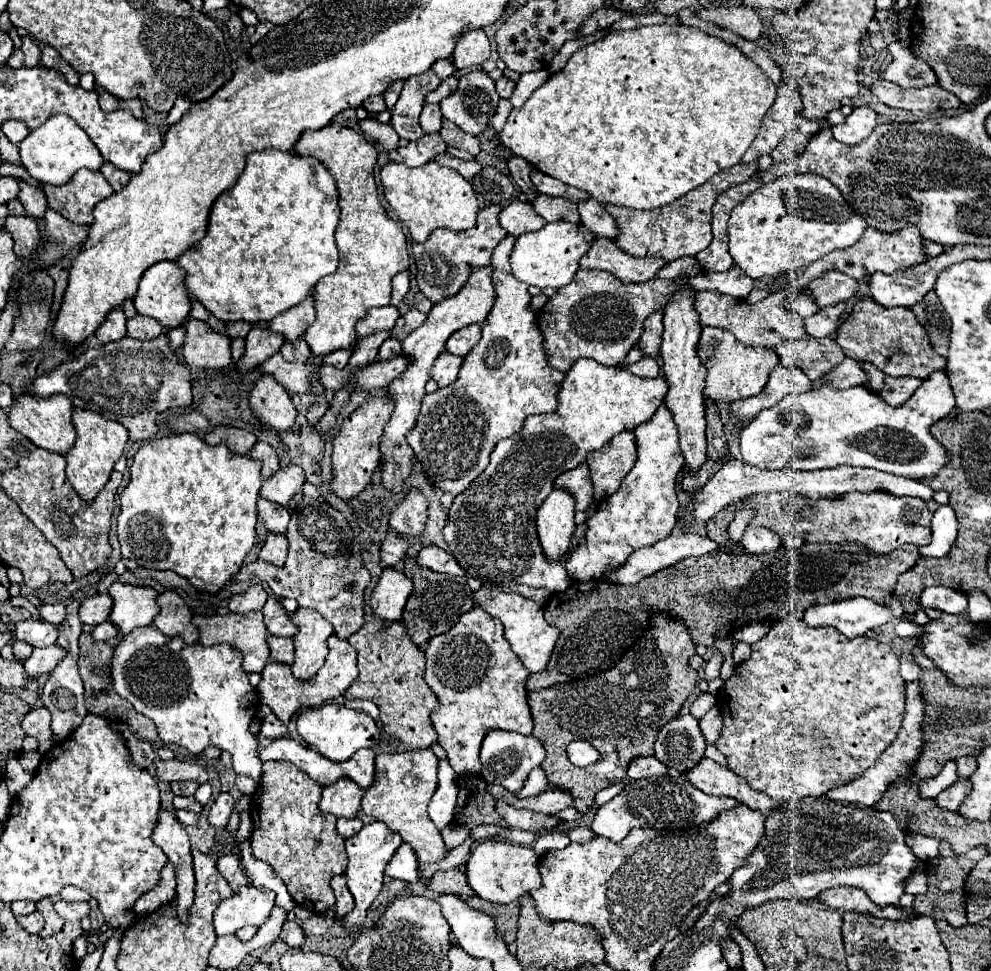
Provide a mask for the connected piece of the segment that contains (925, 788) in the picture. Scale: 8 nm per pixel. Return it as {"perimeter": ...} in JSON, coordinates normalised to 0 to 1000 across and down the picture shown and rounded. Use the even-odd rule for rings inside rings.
{"perimeter":[[[957,785],[957,787],[953,787],[953,791],[947,799],[934,801],[926,807],[926,818],[930,822],[945,822],[951,814],[955,814],[963,805],[965,805],[965,787]]]}

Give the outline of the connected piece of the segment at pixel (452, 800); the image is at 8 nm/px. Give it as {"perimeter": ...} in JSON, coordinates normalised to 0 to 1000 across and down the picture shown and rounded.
{"perimeter":[[[442,781],[442,812],[434,822],[432,838],[442,855],[456,847],[456,832],[460,828],[460,795],[450,781]]]}

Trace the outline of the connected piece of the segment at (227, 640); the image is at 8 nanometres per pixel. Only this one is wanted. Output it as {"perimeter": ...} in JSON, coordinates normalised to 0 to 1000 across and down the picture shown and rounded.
{"perimeter":[[[230,630],[226,634],[196,634],[196,645],[202,647],[202,663],[204,665],[218,665],[218,663],[234,663],[236,667],[240,667],[246,676],[244,688],[252,694],[252,692],[264,692],[266,686],[270,684],[270,676],[272,676],[272,667],[268,663],[270,657],[270,649],[266,645],[264,632],[262,630],[250,630],[250,632],[236,632]]]}

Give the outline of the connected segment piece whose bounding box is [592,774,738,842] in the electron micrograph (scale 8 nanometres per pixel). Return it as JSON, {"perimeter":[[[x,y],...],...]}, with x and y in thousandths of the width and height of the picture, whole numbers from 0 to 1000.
{"perimeter":[[[658,799],[644,805],[636,805],[624,820],[603,832],[601,842],[597,844],[597,857],[612,861],[618,867],[626,867],[640,851],[646,853],[696,853],[712,849],[718,844],[727,832],[741,832],[745,826],[733,820],[716,820],[700,812],[690,799]]]}

